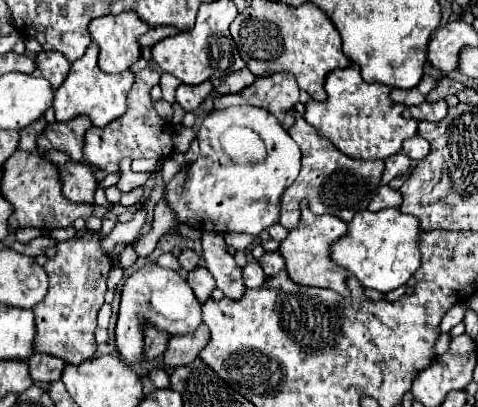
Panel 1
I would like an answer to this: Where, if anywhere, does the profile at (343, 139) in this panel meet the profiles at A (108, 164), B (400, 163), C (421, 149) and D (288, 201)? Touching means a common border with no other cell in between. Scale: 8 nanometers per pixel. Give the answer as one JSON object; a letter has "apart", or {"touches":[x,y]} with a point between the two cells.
{"A":"apart","B":{"touches":[393,155]},"C":{"touches":[405,139]},"D":{"touches":[335,145]}}

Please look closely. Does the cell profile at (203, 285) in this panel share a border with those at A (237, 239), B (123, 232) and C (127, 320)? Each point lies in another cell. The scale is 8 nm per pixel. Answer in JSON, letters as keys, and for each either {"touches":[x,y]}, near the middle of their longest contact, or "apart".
{"A":"apart","B":"apart","C":{"touches":[193,291]}}

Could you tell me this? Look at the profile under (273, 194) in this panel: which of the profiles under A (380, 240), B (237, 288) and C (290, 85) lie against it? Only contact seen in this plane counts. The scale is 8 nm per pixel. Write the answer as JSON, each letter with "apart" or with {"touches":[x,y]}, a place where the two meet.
{"A":"apart","B":{"touches":[213,231]},"C":{"touches":[268,113]}}

